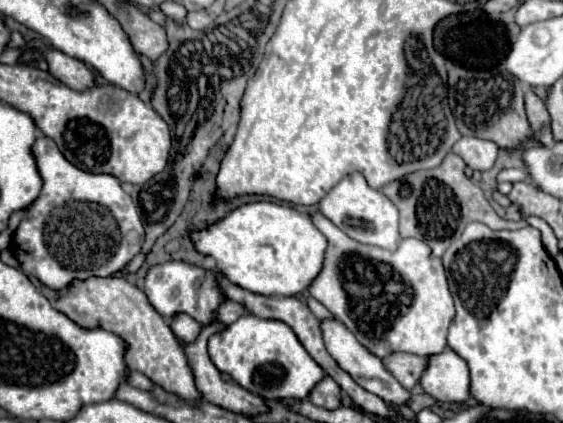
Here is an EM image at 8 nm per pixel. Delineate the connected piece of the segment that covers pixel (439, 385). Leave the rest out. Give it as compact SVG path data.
M447 348L445 352L435 354L435 356L429 358L429 366L427 366L427 370L425 370L419 384L423 386L423 390L429 396L433 396L439 402L467 402L471 398L471 392L469 392L469 366L451 348Z

